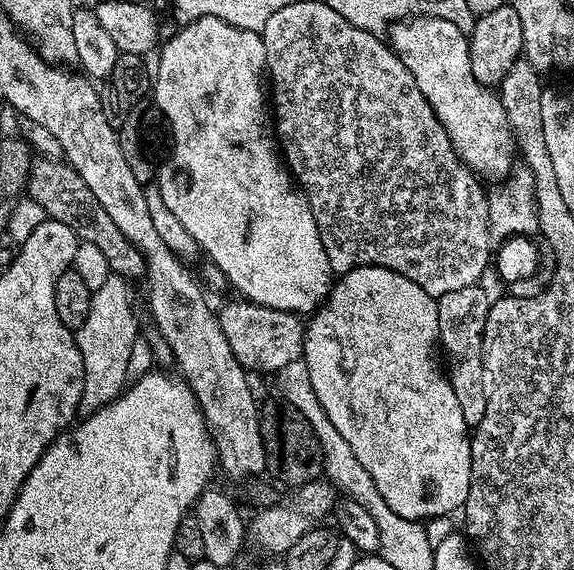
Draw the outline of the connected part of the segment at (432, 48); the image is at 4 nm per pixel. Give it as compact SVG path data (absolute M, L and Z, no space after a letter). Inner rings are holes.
M413 16L393 22L391 34L392 51L402 60L402 64L406 64L422 96L426 96L434 108L461 162L481 179L507 179L512 172L512 157L515 159L518 154L516 138L499 93L491 86L483 86L474 76L468 35L450 24L450 20L427 16Z

